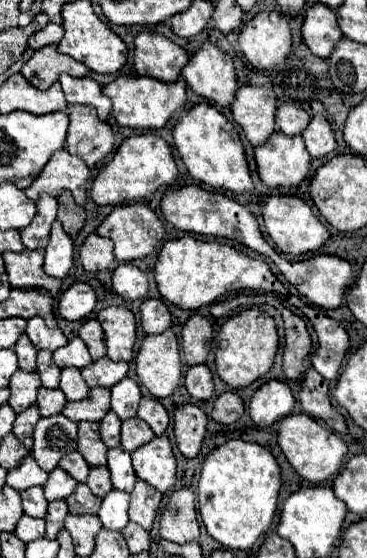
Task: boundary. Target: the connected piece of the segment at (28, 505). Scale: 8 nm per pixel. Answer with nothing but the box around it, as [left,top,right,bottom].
[21,486,47,518]

